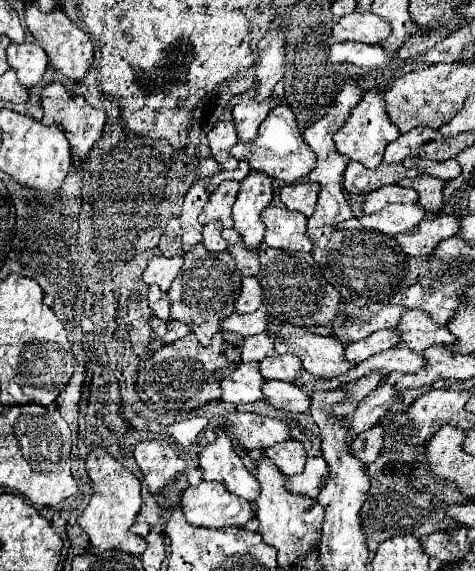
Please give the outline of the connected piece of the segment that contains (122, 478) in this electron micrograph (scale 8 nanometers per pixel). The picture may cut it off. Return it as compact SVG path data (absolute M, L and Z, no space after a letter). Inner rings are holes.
M95 448L87 456L87 474L93 482L93 496L89 506L79 516L81 528L87 532L93 552L101 554L109 548L123 550L127 554L143 554L145 542L141 536L133 534L129 528L135 524L135 518L141 510L141 482L139 478L119 460L115 460L111 454L107 454L105 448Z

